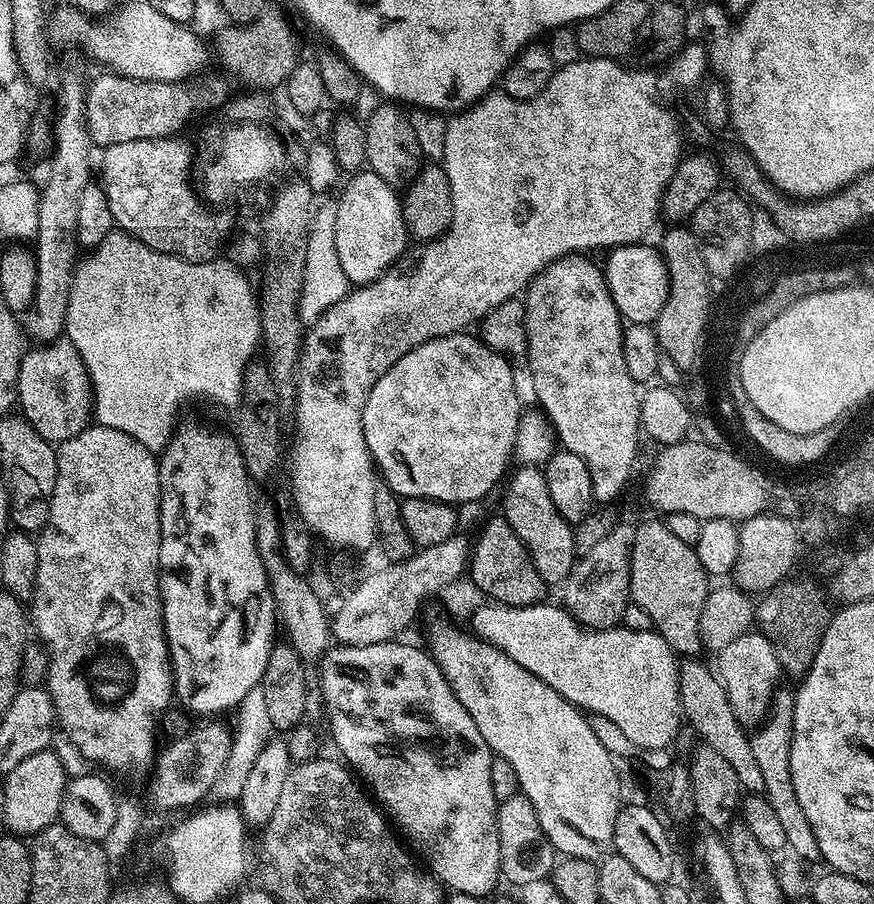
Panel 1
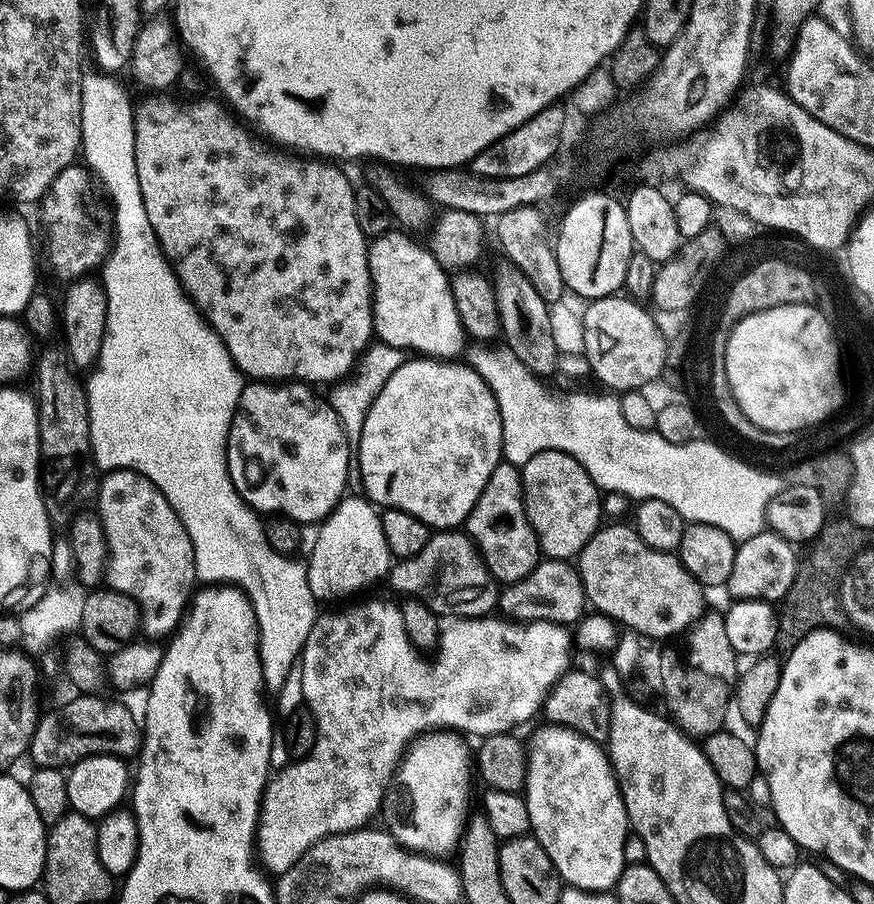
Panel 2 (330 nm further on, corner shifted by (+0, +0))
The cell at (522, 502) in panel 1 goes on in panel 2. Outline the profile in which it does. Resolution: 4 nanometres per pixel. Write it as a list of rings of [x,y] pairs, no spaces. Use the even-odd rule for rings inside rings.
[[[502,462],[494,466],[494,474],[490,474],[486,486],[482,486],[482,494],[478,494],[478,502],[474,502],[474,510],[470,510],[466,531],[476,543],[490,574],[501,585],[507,586],[526,578],[526,574],[540,563],[540,543],[530,526],[530,518],[526,518],[524,487],[517,465]]]

